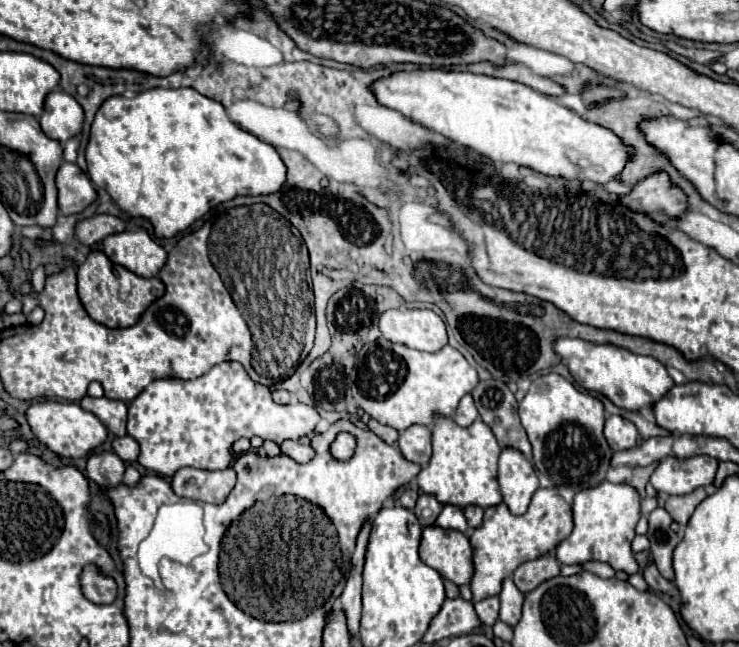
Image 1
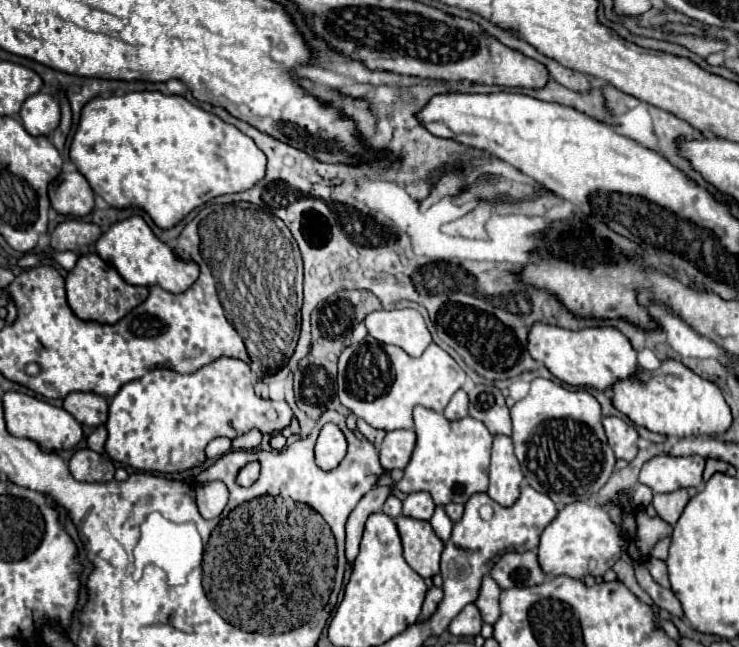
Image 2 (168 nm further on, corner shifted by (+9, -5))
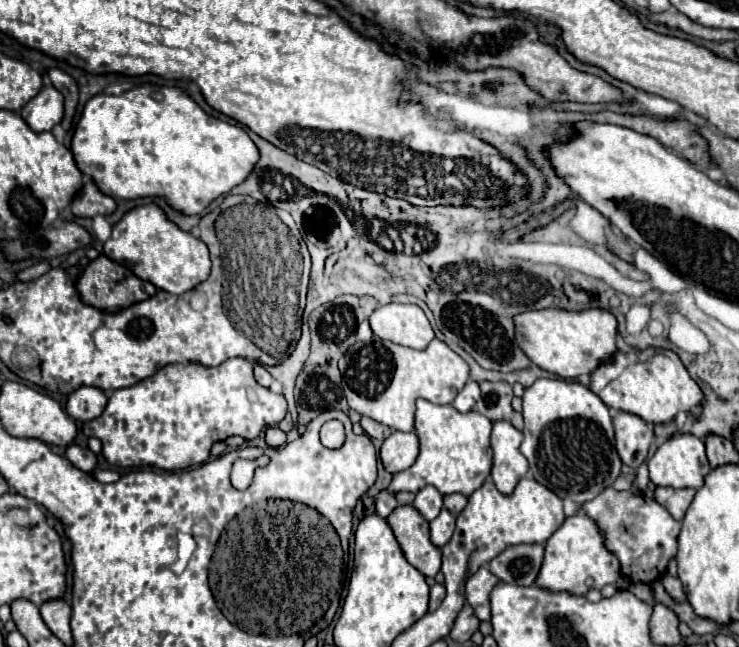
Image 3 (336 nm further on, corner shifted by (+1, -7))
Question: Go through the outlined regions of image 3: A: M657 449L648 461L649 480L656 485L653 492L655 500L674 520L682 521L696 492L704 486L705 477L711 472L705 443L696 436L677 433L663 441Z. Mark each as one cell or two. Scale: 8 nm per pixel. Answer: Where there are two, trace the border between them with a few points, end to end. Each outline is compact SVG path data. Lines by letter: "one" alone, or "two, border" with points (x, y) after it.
A: two, border (656, 487), (692, 487), (696, 491)

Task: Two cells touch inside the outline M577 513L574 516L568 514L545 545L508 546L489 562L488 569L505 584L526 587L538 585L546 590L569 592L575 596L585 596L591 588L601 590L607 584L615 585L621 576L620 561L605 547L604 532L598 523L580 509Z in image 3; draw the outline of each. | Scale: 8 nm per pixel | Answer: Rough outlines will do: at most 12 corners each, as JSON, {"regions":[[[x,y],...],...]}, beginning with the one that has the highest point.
{"regions":[[[580,509],[545,542],[535,585],[585,596],[620,561]],[[545,545],[508,546],[487,565],[505,584],[535,585]]]}

